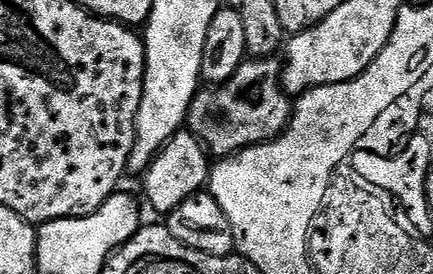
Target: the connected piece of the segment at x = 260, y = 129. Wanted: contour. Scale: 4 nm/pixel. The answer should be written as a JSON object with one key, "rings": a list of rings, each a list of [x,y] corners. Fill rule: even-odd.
{"rings":[[[245,59],[243,66],[224,84],[197,92],[188,111],[187,131],[193,132],[213,157],[234,156],[243,148],[275,140],[288,126],[294,100],[284,88],[279,59]]]}

